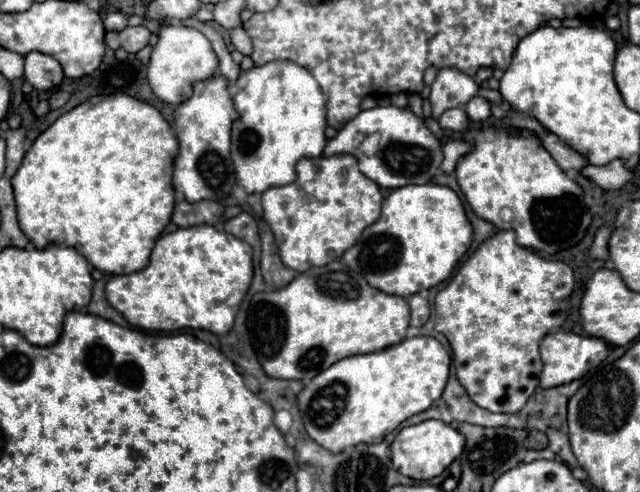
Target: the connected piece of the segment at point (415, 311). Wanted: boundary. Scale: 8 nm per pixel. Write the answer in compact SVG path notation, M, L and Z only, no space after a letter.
M412 295L408 299L408 305L410 305L410 325L412 327L422 327L428 317L430 317L430 305L428 301L422 297L422 295Z

